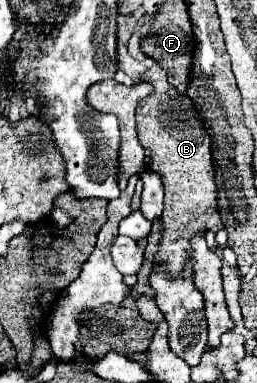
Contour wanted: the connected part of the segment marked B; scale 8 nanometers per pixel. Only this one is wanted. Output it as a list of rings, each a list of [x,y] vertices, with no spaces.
[[[155,64],[141,74],[135,84],[149,82],[153,92],[137,106],[137,138],[145,148],[145,168],[161,176],[165,186],[165,212],[161,216],[161,240],[155,254],[155,264],[165,262],[173,276],[179,276],[187,262],[183,242],[189,242],[199,232],[219,230],[217,184],[211,162],[211,138],[207,128],[197,118],[197,110],[187,94],[177,92],[167,82],[167,72]]]

